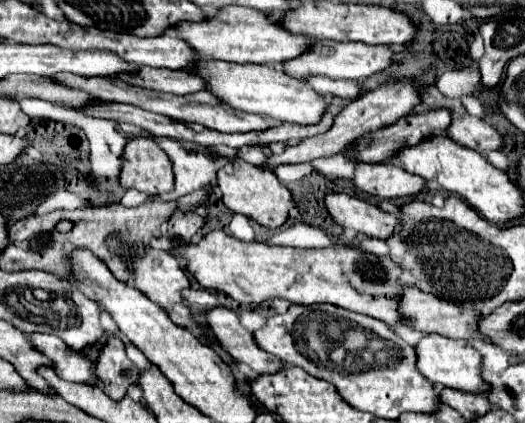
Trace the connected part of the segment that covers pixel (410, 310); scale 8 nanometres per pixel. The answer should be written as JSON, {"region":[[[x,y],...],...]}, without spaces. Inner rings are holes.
{"region":[[[407,287],[401,297],[401,313],[405,313],[405,325],[417,331],[425,333],[437,333],[451,339],[477,339],[489,343],[489,339],[479,331],[479,321],[483,317],[481,311],[465,309],[459,305],[453,305],[449,301],[443,301],[431,293],[423,293],[417,287]]]}

